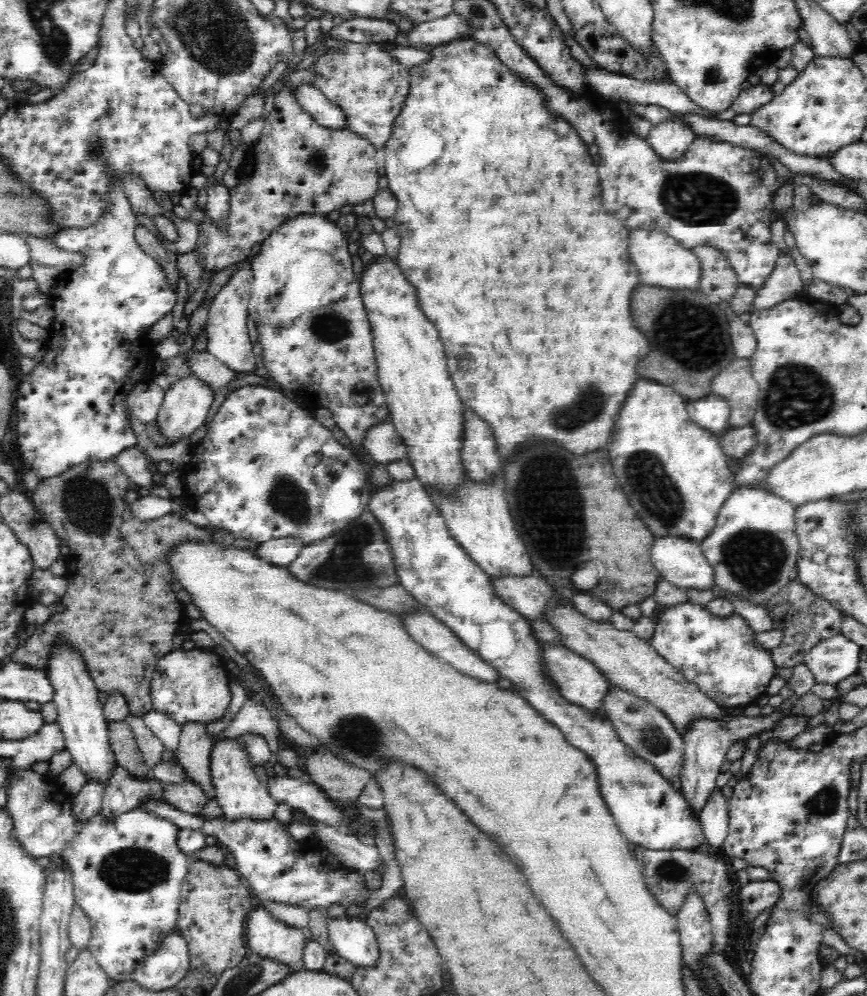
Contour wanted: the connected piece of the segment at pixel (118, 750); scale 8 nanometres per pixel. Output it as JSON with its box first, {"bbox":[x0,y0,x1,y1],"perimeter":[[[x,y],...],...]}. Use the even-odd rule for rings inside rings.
{"bbox":[107,720,151,781],"perimeter":[[[120,720],[120,722],[108,722],[107,725],[111,750],[115,753],[117,764],[124,767],[136,779],[144,781],[150,778],[151,772],[146,767],[134,731],[128,723]]]}

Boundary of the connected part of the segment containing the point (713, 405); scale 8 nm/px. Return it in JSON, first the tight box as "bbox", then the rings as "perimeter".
{"bbox":[687,394,730,435],"perimeter":[[[710,394],[693,404],[687,404],[687,413],[692,422],[705,430],[721,435],[727,431],[730,410],[728,404],[718,396]]]}

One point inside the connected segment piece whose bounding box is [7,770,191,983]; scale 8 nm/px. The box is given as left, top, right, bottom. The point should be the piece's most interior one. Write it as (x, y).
(127, 873)

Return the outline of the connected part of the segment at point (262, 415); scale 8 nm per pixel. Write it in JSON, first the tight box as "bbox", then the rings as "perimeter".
{"bbox":[181,384,372,546],"perimeter":[[[248,384],[234,390],[226,396],[222,405],[216,411],[214,418],[207,426],[206,436],[200,439],[198,447],[200,450],[190,448],[190,461],[181,466],[182,475],[184,475],[184,502],[189,508],[200,510],[208,519],[209,525],[217,528],[225,528],[234,534],[238,539],[254,541],[255,543],[267,542],[268,540],[280,538],[298,538],[306,546],[326,540],[330,536],[335,536],[347,524],[363,515],[372,494],[369,473],[367,473],[362,464],[349,447],[344,447],[333,435],[332,430],[320,423],[311,410],[308,410],[300,401],[291,398],[289,395],[276,392],[270,388]]]}

